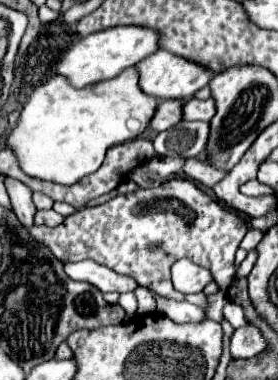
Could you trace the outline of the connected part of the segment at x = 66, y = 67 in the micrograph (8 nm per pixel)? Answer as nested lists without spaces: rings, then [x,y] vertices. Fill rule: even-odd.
[[[125,25],[125,27],[111,27],[103,29],[99,33],[91,33],[71,45],[63,59],[57,65],[57,73],[65,75],[75,87],[85,87],[97,81],[105,81],[111,77],[117,77],[123,69],[137,65],[151,53],[159,51],[161,47],[161,33],[151,27],[137,27],[137,25]]]

